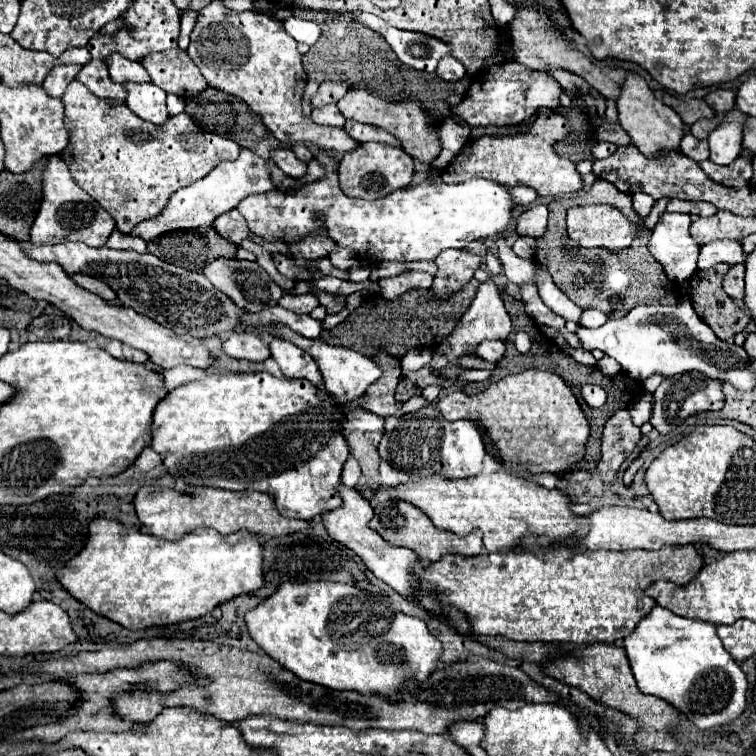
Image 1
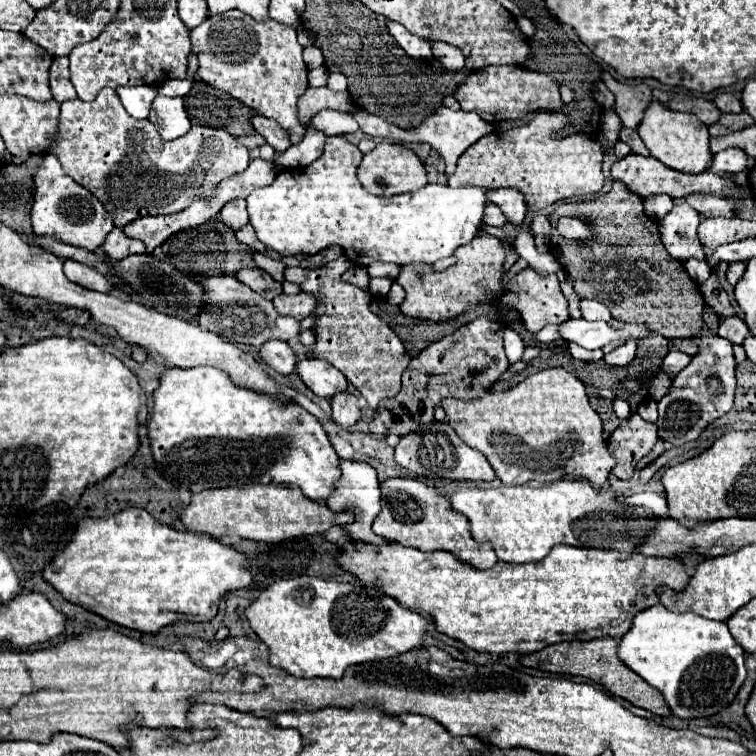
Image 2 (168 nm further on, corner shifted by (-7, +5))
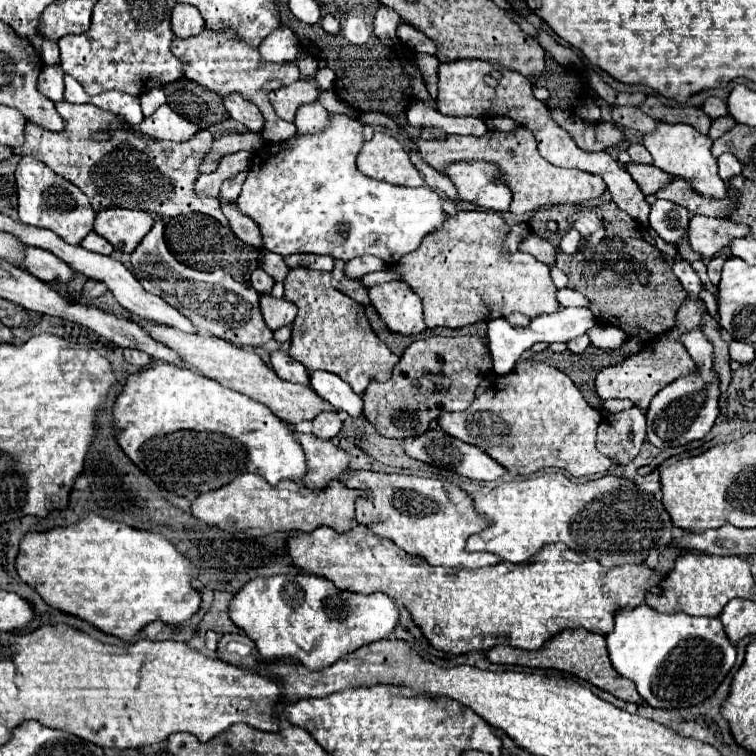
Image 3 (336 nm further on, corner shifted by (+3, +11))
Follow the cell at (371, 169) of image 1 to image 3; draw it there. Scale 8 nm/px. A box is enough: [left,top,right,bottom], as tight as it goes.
[358,133,424,187]

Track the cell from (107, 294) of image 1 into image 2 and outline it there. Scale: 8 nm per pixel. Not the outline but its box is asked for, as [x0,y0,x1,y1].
[64,259,114,293]

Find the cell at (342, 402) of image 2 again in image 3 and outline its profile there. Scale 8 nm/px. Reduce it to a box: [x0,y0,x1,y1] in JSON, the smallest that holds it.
[312,413,342,441]

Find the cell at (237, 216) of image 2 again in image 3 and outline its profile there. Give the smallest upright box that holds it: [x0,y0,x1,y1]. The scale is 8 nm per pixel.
[220,173,246,201]

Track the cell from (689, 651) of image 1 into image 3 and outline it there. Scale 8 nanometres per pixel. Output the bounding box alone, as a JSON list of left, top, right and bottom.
[606,605,736,709]

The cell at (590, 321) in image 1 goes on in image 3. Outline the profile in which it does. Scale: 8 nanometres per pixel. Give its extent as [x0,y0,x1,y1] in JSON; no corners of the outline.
[556,289,588,307]

